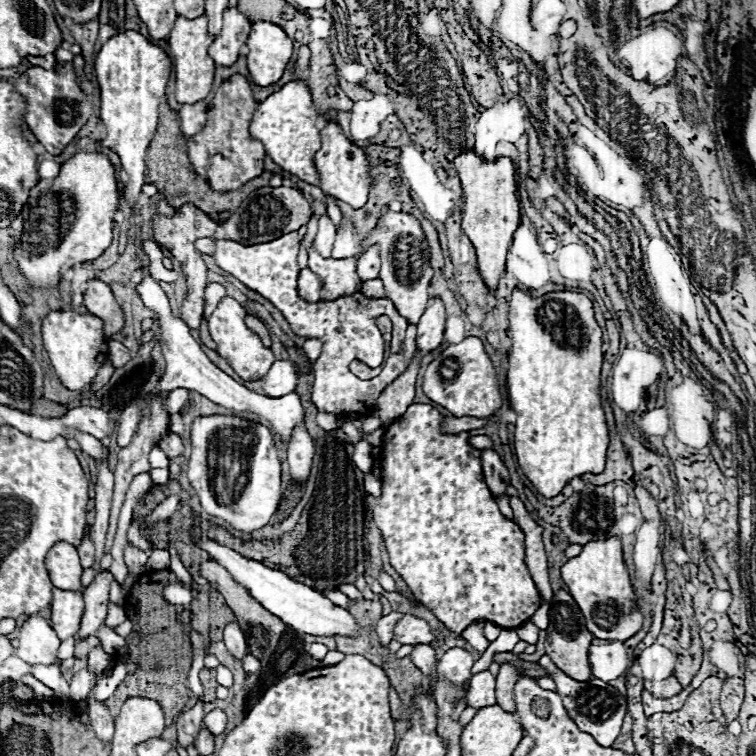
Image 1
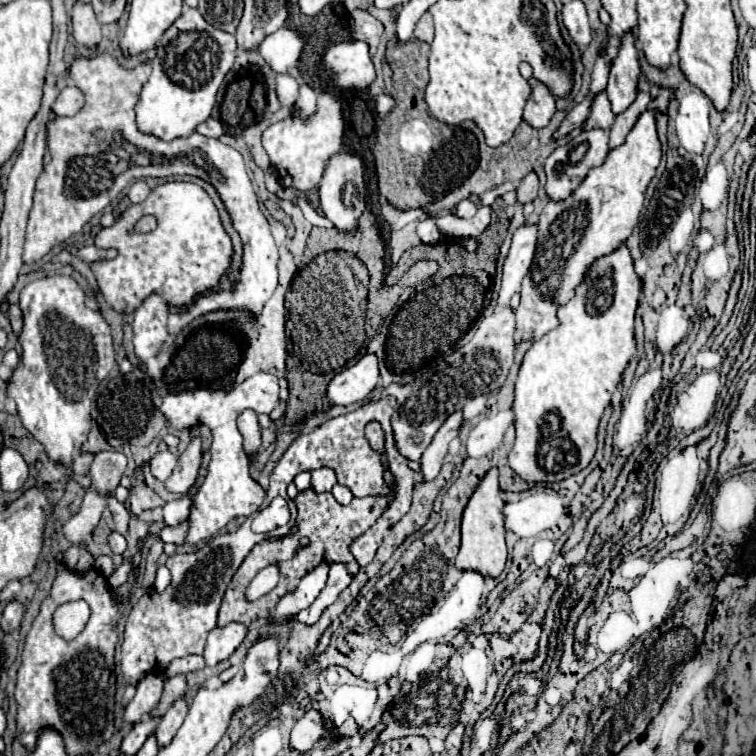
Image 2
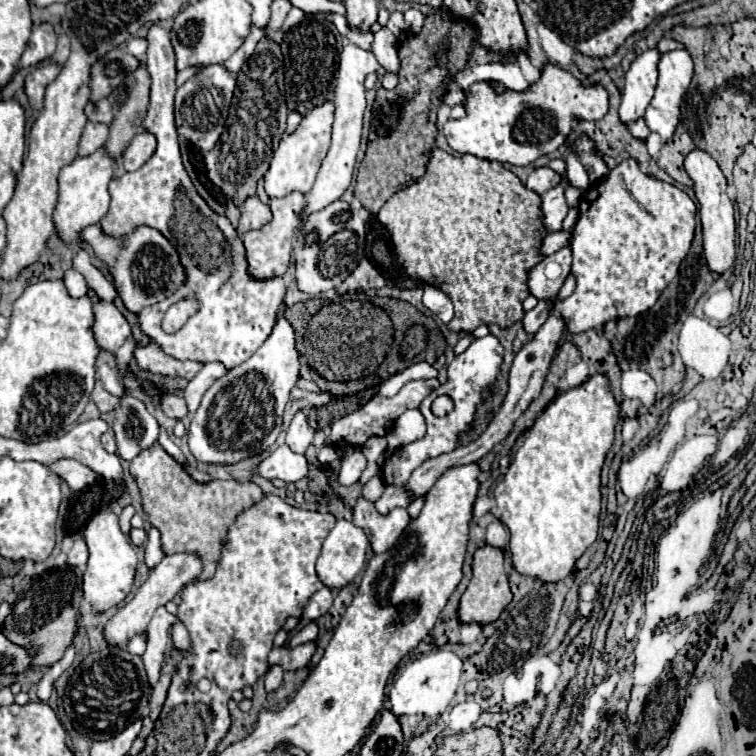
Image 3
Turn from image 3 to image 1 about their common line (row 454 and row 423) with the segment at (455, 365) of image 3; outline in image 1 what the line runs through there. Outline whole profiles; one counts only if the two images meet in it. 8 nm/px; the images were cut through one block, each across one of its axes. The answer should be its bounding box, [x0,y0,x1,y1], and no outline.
[366,404,542,634]

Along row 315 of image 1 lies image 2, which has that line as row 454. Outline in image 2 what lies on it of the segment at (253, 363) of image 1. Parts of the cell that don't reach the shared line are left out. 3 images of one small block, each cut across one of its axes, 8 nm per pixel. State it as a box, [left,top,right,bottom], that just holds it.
[162,374,278,544]

